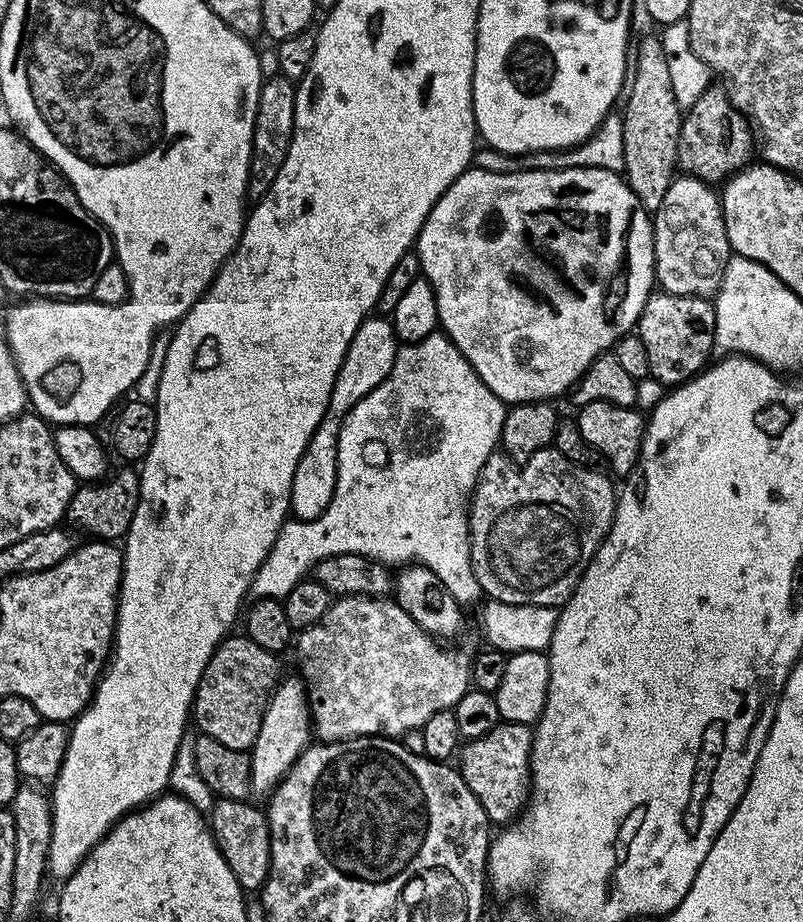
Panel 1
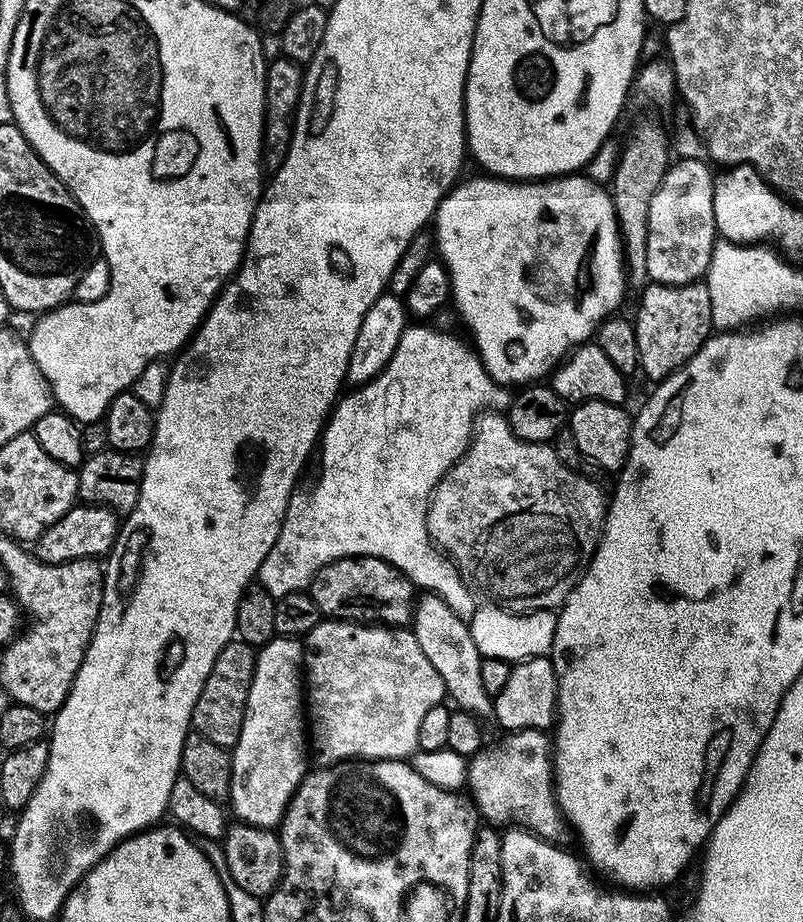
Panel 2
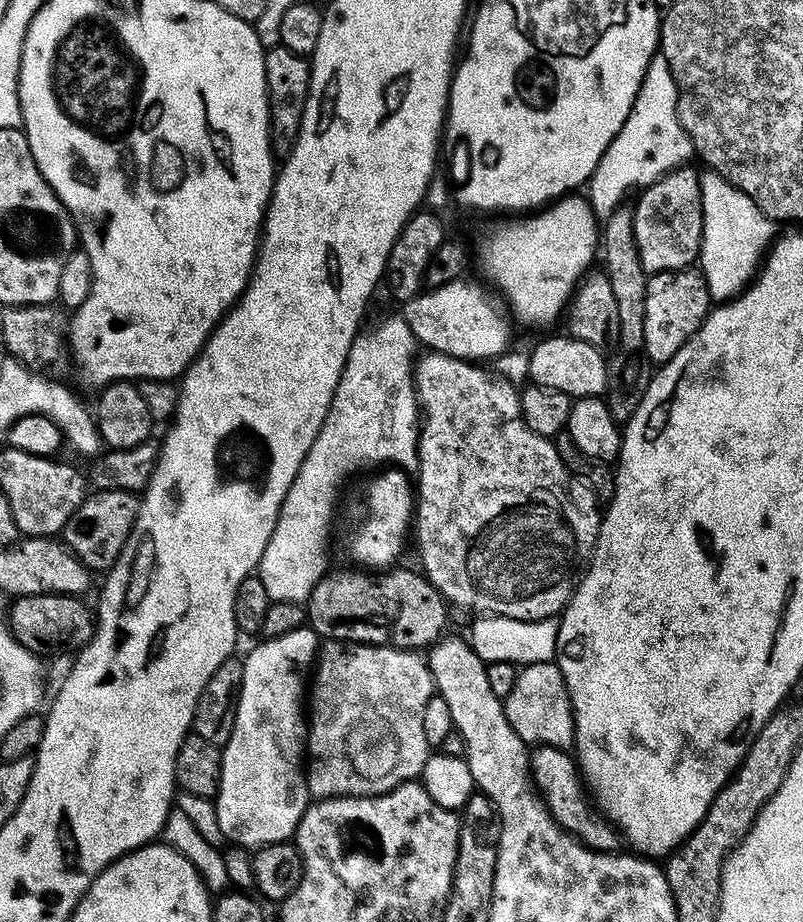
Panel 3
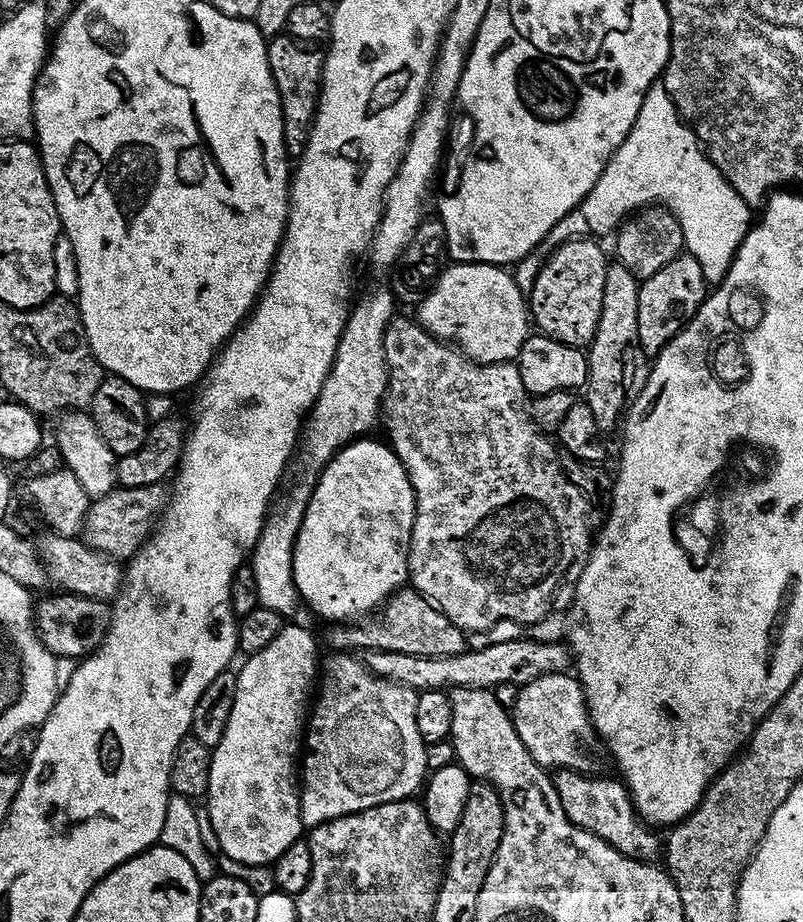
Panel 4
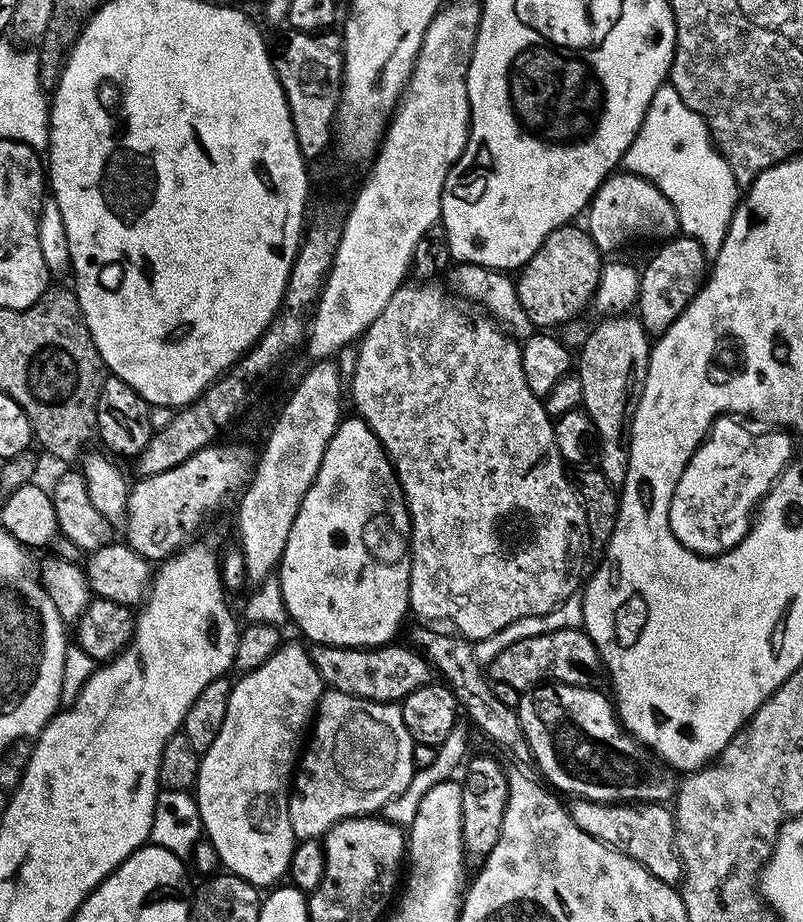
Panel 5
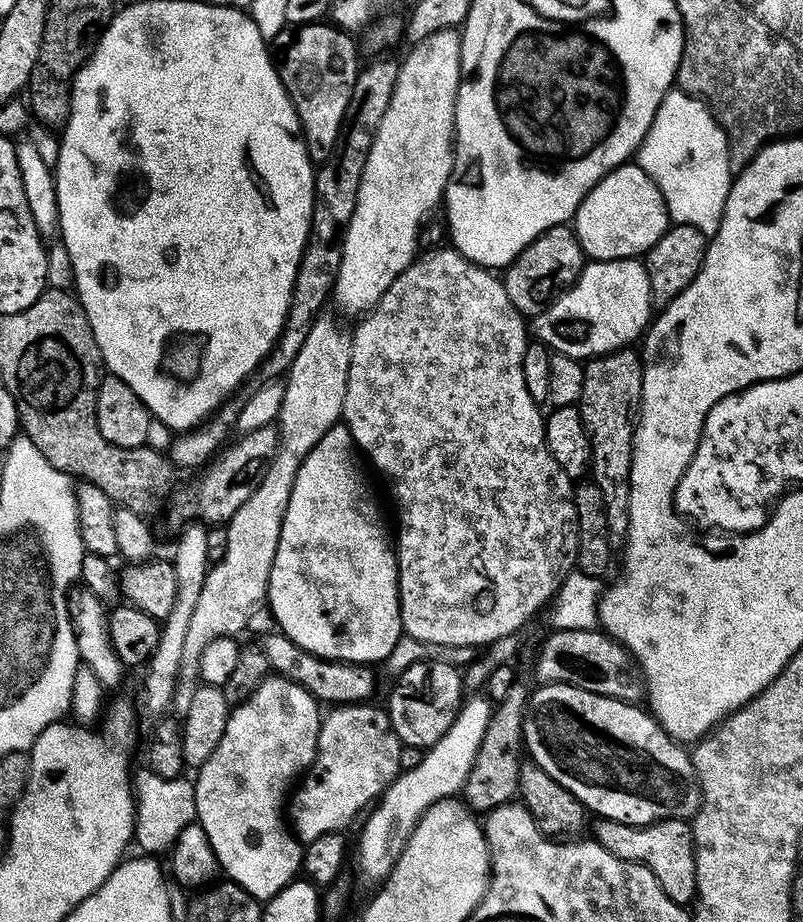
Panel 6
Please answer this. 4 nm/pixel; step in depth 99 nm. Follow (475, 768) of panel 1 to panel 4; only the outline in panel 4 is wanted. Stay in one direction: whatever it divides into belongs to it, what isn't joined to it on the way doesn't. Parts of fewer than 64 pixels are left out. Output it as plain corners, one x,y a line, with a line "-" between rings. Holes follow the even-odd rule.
557,768
552,776
552,784
558,790
562,810
574,826
602,838
618,854
626,854
635,860
652,862
661,855
662,840
656,837
657,829
648,821
640,819
636,807
632,805
632,796
623,779
603,780
597,774
575,772
569,768

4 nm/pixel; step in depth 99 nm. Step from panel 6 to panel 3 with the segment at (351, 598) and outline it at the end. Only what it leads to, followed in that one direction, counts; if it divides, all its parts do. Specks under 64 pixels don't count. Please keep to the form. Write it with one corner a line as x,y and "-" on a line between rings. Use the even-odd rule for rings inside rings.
395,466
385,467
377,476
372,476
368,480
368,485
364,488
364,513
360,516
360,521
356,524
356,529
352,532
352,541
348,544
348,552
352,555
351,562
356,566
363,566
368,570
384,570
395,565
400,556
400,551
404,548
404,539
410,536
410,521
414,516
414,486
409,475

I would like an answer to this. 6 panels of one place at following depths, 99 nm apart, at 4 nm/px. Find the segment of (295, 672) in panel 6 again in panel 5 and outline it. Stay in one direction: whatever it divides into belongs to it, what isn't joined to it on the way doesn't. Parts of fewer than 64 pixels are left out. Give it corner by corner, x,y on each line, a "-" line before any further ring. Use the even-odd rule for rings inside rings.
400,642
381,644
379,648
343,648
333,644
318,644
310,653
317,674
331,691
379,704
394,704
403,702
414,690
434,680
432,664
420,652
408,648
403,648

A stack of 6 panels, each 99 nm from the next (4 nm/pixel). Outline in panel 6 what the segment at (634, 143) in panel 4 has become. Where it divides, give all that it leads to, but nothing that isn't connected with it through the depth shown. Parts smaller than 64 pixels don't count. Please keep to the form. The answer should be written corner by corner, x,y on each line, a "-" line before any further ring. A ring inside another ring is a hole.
669,90
654,114
654,122
650,122
650,130
646,130
646,138
636,151
634,160
642,170
646,170
646,174
650,174
658,190
662,190
662,198
668,207
672,224
689,224
702,230
702,234
709,238
715,234
724,217
726,198
730,194
734,173
728,161
726,134
712,111
698,97
679,90

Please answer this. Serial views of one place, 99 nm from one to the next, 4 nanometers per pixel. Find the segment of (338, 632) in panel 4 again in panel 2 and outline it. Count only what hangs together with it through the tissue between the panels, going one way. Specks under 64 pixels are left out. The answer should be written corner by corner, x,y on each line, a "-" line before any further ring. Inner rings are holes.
350,556
328,563
310,583
308,593
325,617
379,622
389,627
409,625
416,601
415,585
396,566
373,556

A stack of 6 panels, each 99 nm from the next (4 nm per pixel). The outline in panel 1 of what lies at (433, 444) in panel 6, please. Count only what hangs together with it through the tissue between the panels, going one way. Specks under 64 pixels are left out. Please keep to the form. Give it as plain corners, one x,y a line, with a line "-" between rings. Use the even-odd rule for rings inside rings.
551,447
543,448
529,460
523,461
519,467
503,454
494,454
486,462
486,466
482,466
480,476
476,479
476,490
470,497
468,541
472,543
472,573
478,578
480,591
488,600
497,600
500,603
533,604
534,606
559,609
572,596
572,591
578,586
581,574
584,573
586,566
599,550
600,543
607,536
616,513
617,489
615,487
612,489
611,482
613,483
613,481
607,475
604,477
602,473
595,472
594,469
595,467
592,466
570,462
570,458
566,458
561,452
557,452

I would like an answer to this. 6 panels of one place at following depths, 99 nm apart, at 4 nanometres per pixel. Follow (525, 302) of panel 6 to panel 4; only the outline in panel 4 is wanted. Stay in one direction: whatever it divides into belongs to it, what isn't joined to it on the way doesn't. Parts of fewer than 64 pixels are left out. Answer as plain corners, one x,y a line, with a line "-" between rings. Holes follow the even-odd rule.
592,238
588,240
568,240
560,244
548,256
548,261
536,272
532,280
531,290
527,293
527,303
530,309
530,320
536,324
543,335
554,338
563,344
569,344
575,348
587,349
592,343
594,334
598,330
598,318
602,318
602,289
606,286
606,270
610,263
608,257
599,248
597,241

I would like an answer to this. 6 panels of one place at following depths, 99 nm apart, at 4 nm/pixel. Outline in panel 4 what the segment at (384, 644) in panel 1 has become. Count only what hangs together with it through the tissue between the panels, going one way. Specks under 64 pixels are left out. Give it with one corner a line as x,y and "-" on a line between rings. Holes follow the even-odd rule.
333,651
328,655
325,660
323,657
322,675
306,717
302,763
298,768
300,822
308,830
351,812
411,797
412,791
416,787
417,791
426,780
425,742
414,722
417,689
375,676
363,659
347,651

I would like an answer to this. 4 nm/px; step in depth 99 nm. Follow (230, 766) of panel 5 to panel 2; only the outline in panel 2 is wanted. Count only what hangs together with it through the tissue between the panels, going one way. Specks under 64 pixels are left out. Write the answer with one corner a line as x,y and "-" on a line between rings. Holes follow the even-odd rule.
273,636
269,644
256,653
256,665
254,666
254,678
250,686
250,694
246,702
244,711
244,721
242,730
238,734
238,742
230,749
232,754
232,777
230,778
230,794
227,803
232,804
232,812
237,821
251,824
254,828
275,829
284,818
284,811
288,808
288,803
292,801
292,796
298,790
298,786
304,781
305,776
310,771
310,740
306,735
306,673
304,671
304,646
299,639
291,636

